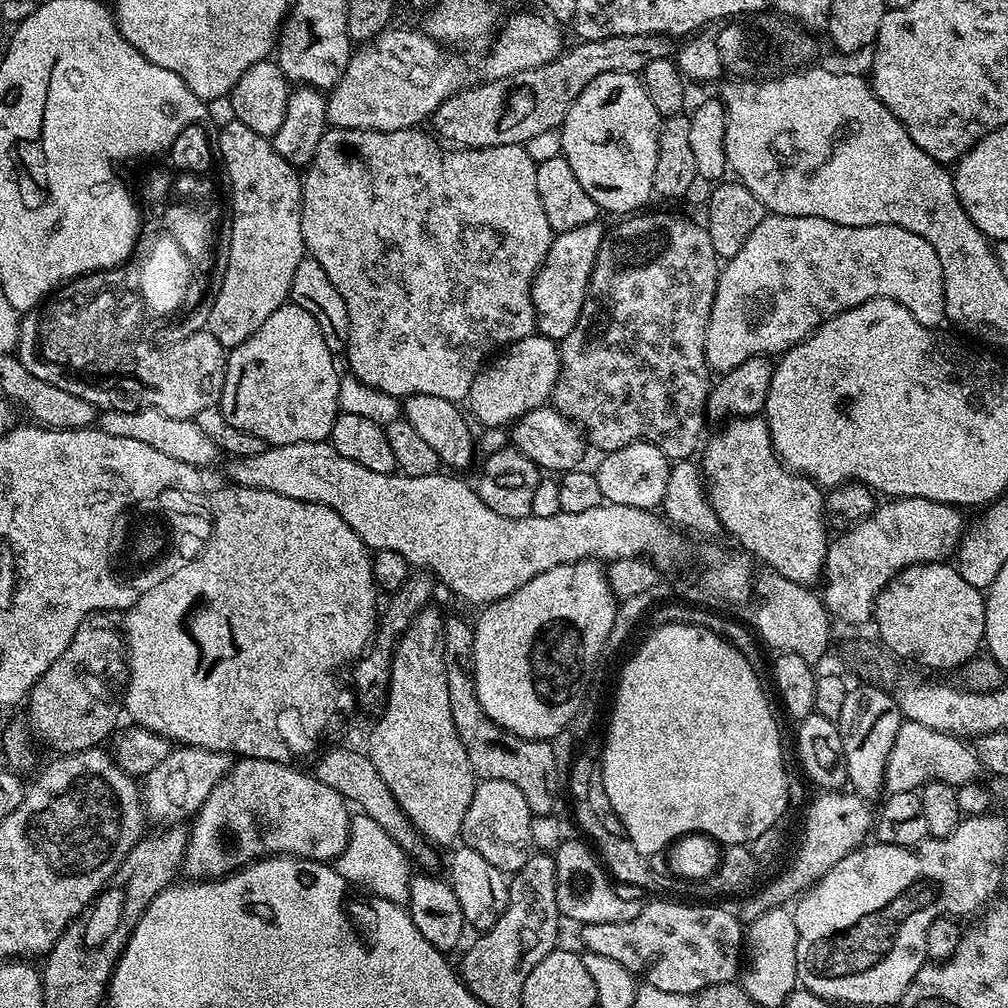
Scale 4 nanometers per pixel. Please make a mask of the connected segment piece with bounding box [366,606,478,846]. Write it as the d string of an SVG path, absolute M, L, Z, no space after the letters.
M435 606L423 608L421 612L416 613L416 616L412 619L411 626L398 637L396 648L392 651L392 669L388 675L388 691L386 693L386 699L382 704L384 713L381 714L380 721L373 726L372 733L368 736L368 745L366 745L370 762L374 762L374 770L378 770L378 774L382 774L382 782L386 782L386 786L390 786L390 794L394 794L398 806L402 806L406 818L410 818L412 825L415 826L415 828L423 834L425 840L433 846L452 843L452 845L455 845L457 841L460 840L462 818L466 818L466 810L474 798L478 783L476 772L470 766L470 758L466 758L466 746L462 746L462 738L458 738L458 730L454 726L454 714L450 714L450 690L446 686L446 662L444 661L445 619L445 613L440 613Z

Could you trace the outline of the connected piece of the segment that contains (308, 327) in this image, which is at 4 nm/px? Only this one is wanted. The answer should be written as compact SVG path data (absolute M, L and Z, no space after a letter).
M285 302L281 308L274 310L250 338L246 338L237 348L227 353L226 378L222 386L218 407L238 430L258 434L265 445L297 444L298 442L327 441L332 434L332 427L340 412L340 382L342 372L336 369L337 357L326 346L318 322L306 314L302 306Z

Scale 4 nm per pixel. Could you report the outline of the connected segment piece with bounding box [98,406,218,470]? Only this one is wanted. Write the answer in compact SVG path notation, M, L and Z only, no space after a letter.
M136 406L123 412L104 410L99 413L98 427L106 434L114 434L118 438L134 438L138 442L146 442L146 446L154 446L154 450L201 470L207 470L218 455L216 444L206 438L202 426L198 426L195 419L170 418L170 414L162 414L162 410L157 408Z

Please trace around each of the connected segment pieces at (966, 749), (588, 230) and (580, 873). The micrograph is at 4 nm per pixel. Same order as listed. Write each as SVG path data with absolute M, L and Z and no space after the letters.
M904 720L898 730L898 738L894 738L894 750L890 750L886 762L886 774L884 775L884 787L888 792L914 792L921 786L937 780L943 784L959 786L962 784L975 784L979 772L982 772L979 755L974 751L967 739L951 736L942 730L932 730L930 726L922 726L922 722Z
M600 222L578 226L569 232L559 233L552 241L548 258L536 279L532 281L532 305L536 308L536 327L543 335L563 338L568 329L578 322L578 314L588 293L588 283L594 270L596 255L606 235Z
M568 838L561 839L560 845L554 850L552 861L556 879L556 905L561 917L565 921L577 920L580 926L598 922L630 922L630 918L638 918L641 901L631 900L616 892L617 885L610 879L605 865L596 861L597 853L591 850L582 841Z

